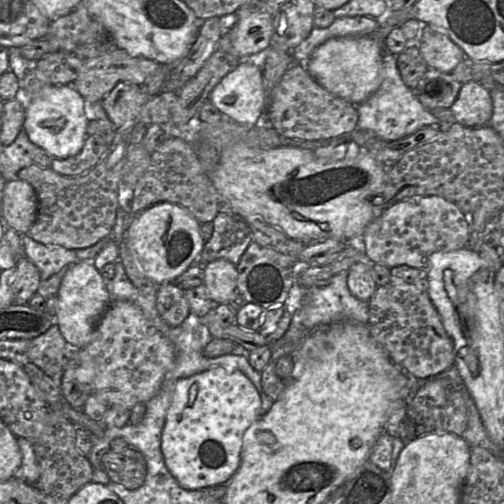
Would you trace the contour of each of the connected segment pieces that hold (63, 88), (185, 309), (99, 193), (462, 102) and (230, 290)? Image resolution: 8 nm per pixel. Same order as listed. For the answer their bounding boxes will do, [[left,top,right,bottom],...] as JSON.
[[23,85,88,158],[156,282,190,327],[16,119,137,249],[450,82,493,128],[203,259,237,304]]

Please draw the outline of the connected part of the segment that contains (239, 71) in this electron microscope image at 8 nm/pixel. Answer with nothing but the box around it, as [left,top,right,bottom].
[209,61,266,126]

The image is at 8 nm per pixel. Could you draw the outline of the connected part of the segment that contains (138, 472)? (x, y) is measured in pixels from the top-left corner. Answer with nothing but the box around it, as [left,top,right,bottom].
[101,446,146,490]

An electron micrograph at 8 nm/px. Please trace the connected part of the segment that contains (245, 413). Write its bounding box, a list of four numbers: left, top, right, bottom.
[161,365,262,490]

